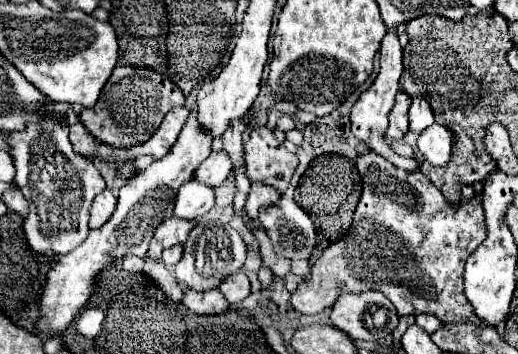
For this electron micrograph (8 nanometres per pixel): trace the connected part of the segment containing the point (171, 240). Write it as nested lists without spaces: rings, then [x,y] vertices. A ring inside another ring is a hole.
[[[167,220],[157,228],[157,234],[151,240],[149,246],[149,258],[159,260],[161,252],[165,248],[170,248],[173,244],[184,244],[187,236],[195,226],[195,222],[187,220]]]

